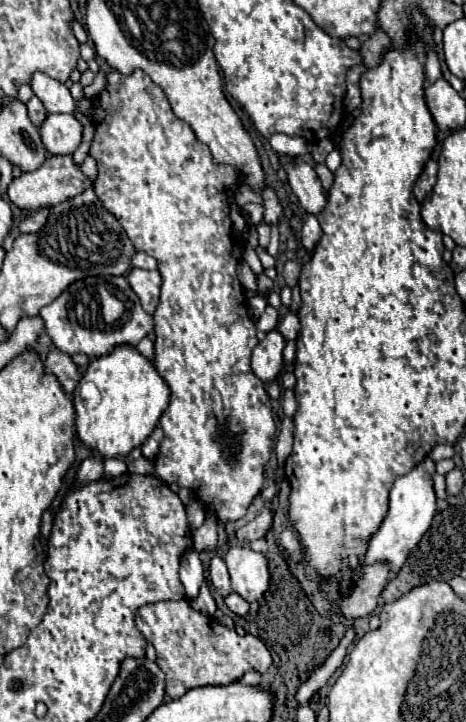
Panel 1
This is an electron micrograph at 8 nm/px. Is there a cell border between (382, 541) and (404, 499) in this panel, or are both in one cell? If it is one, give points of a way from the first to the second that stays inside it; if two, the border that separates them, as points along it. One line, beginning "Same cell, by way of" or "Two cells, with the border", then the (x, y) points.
Same cell, by way of (384, 539)

